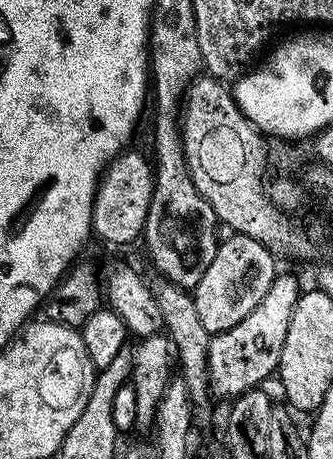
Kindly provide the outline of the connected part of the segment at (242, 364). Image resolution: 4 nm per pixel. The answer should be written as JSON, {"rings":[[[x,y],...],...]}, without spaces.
{"rings":[[[276,273],[265,300],[233,328],[214,335],[207,353],[207,367],[211,373],[211,393],[216,399],[234,400],[247,390],[264,385],[267,377],[279,368],[281,352],[285,348],[285,336],[289,332],[289,320],[301,293],[301,285],[291,274]]]}

